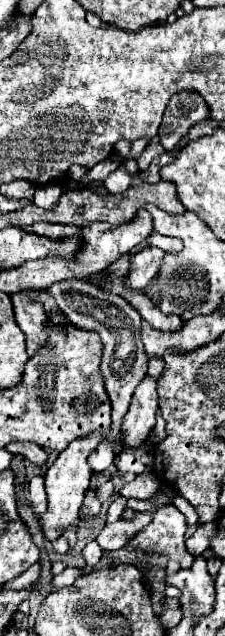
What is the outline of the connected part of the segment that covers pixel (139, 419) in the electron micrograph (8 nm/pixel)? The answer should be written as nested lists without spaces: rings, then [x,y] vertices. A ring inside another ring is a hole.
[[[145,376],[141,384],[135,388],[131,408],[123,420],[123,446],[139,448],[151,434],[155,426],[155,412],[157,412],[157,384],[153,378]]]

